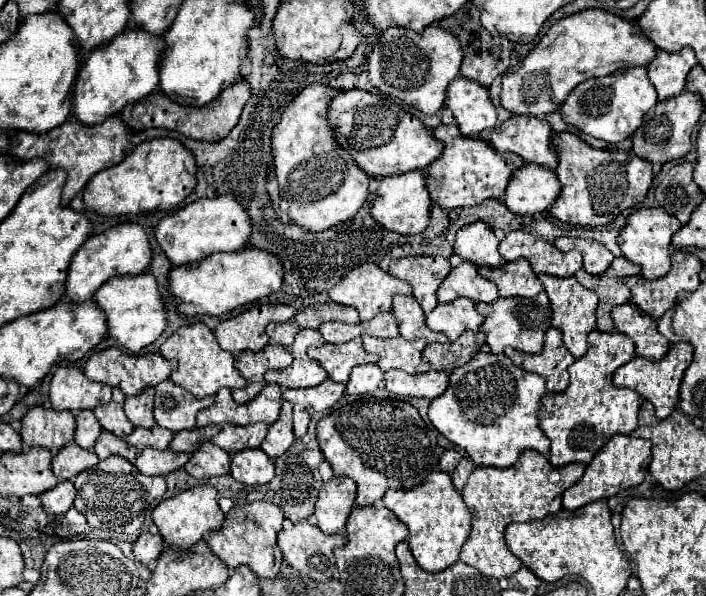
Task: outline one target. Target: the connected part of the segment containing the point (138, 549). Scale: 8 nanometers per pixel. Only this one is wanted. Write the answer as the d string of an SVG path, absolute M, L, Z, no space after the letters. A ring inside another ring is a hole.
M141 533L137 541L133 543L133 553L141 563L149 563L159 557L159 553L165 549L163 537L161 535L151 535L151 533Z

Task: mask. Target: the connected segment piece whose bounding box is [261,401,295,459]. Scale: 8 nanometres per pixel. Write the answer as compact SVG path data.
M283 401L279 419L269 427L269 433L261 443L261 449L273 459L283 455L285 449L289 449L293 439L295 439L293 427L291 427L291 407L293 405L289 405L289 401Z

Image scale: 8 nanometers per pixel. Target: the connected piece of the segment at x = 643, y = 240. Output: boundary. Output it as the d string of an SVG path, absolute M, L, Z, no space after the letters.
M663 207L637 209L627 217L627 225L619 235L619 247L623 255L641 267L641 275L645 279L659 279L671 269L671 237L681 227L677 217L669 215Z

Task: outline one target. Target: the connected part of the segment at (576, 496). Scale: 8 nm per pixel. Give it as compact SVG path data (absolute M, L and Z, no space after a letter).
M615 435L609 439L605 447L599 449L599 453L593 457L593 461L587 465L583 477L571 485L563 495L563 507L569 511L575 511L587 503L593 503L603 497L617 495L621 489L635 487L643 483L647 475L647 465L651 457L651 441L631 437L631 435Z

